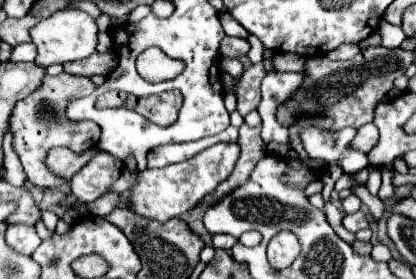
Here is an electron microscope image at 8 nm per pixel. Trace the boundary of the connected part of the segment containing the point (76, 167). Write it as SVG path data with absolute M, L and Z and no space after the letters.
M55 147L48 152L45 162L48 169L59 177L70 181L99 151L96 147L75 153L67 147Z

